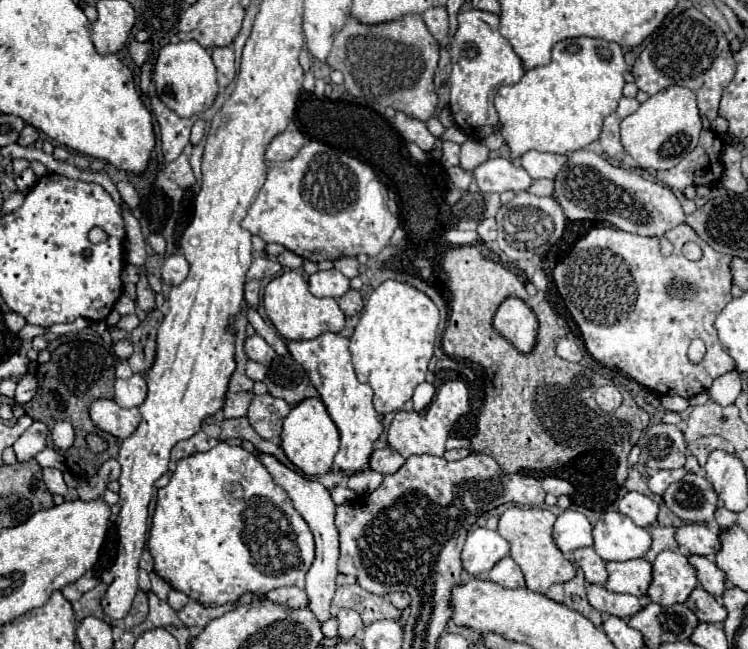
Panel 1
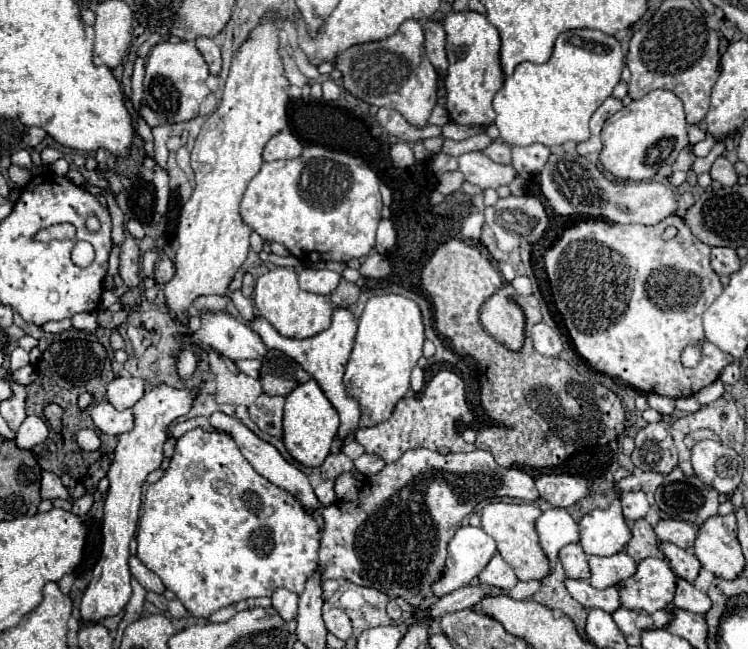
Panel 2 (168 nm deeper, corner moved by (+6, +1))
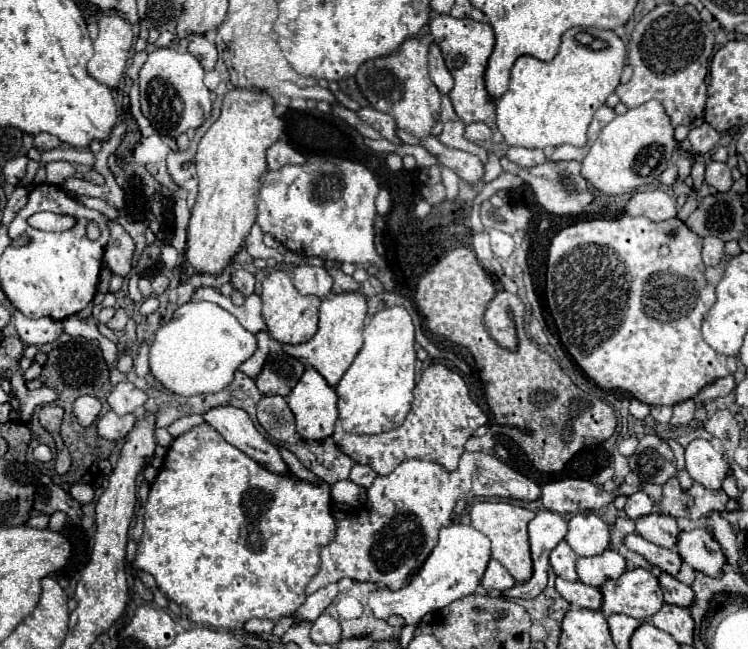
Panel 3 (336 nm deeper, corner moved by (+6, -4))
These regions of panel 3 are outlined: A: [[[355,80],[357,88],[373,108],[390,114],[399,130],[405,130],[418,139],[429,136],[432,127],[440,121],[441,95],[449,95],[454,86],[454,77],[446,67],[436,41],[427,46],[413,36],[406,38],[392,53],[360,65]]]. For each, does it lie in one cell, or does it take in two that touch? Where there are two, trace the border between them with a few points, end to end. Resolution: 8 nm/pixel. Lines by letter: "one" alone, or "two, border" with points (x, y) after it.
A: two, border (429, 46), (426, 57), (427, 72), (429, 78), (441, 94)

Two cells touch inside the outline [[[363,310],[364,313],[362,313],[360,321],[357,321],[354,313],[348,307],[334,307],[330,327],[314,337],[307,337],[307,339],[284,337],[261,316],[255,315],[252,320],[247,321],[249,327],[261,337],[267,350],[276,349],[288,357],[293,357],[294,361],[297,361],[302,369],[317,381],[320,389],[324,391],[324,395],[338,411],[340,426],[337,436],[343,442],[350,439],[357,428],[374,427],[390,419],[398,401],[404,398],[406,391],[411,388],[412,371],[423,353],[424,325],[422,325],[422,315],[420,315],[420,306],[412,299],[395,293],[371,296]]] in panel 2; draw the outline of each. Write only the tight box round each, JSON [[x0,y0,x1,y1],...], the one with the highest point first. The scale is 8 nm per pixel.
[[343,293,424,428],[247,307,361,442]]

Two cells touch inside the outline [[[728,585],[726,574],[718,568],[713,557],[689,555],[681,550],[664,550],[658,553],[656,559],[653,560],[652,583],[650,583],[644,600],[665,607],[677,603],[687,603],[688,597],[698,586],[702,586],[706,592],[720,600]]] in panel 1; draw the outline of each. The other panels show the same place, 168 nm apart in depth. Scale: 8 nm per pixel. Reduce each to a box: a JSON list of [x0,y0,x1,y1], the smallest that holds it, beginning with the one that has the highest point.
[[644,550,698,607],[688,555,728,599]]

